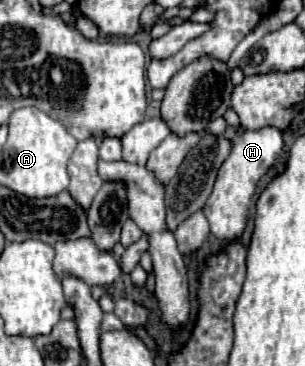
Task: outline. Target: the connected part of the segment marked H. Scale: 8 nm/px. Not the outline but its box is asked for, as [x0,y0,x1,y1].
[202,126,284,242]

